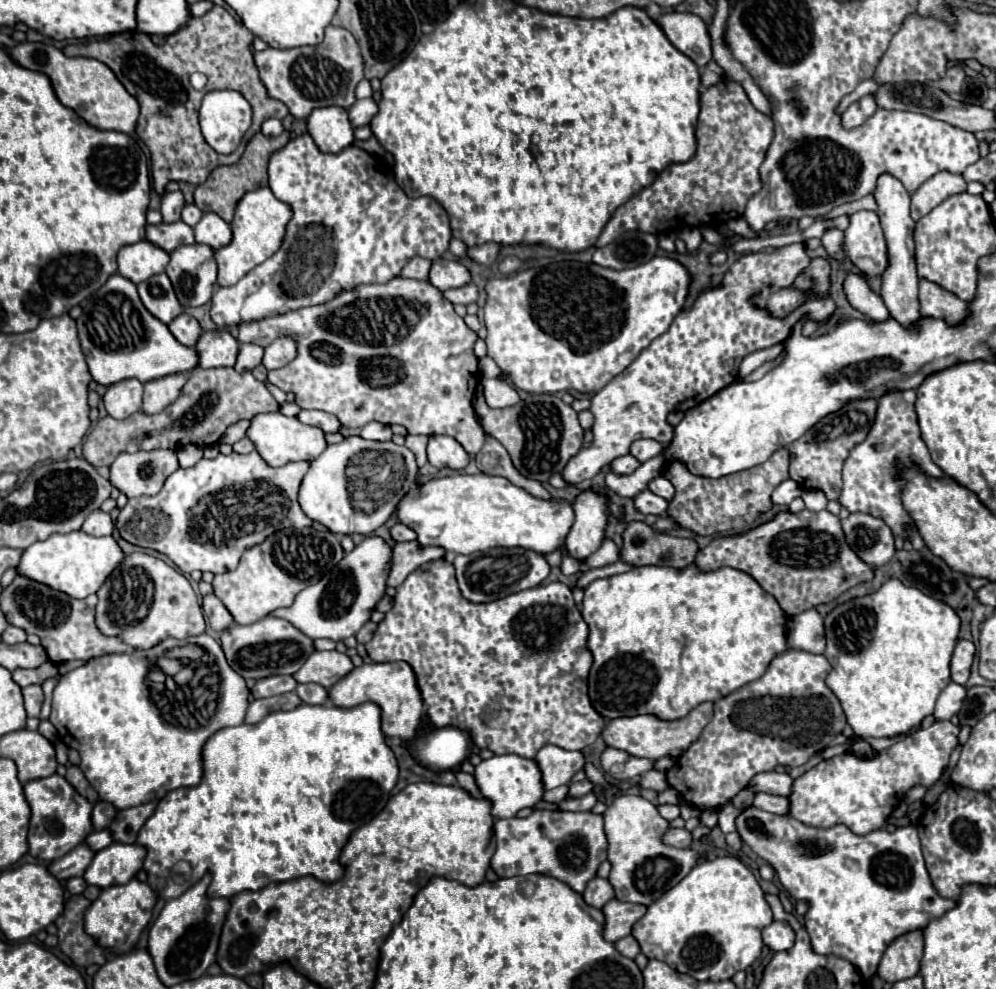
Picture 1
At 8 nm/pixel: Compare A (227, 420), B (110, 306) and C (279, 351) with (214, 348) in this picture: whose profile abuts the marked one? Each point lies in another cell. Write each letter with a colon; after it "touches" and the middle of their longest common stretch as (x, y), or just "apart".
A: touches (214, 367)
B: touches (197, 356)
C: apart

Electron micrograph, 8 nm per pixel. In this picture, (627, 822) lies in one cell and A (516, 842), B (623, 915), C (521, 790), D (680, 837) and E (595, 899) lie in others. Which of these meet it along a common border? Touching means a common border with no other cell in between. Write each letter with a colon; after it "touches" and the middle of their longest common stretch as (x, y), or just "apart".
A: touches (605, 836)
B: touches (630, 902)
C: apart
D: touches (670, 845)
E: touches (611, 887)

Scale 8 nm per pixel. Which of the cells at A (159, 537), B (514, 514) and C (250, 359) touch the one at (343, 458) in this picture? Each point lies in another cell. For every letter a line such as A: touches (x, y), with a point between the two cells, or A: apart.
A: touches (297, 498)
B: touches (403, 496)
C: apart

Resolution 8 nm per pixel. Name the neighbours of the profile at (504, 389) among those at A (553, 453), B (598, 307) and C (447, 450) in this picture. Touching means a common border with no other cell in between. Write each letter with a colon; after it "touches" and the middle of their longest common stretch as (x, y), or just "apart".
A: touches (496, 407)
B: touches (512, 384)
C: apart

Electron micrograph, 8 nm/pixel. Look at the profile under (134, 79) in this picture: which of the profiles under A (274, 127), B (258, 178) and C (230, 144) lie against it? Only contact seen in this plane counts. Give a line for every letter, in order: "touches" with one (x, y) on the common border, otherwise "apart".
A: touches (270, 117)
B: touches (229, 164)
C: touches (245, 132)

